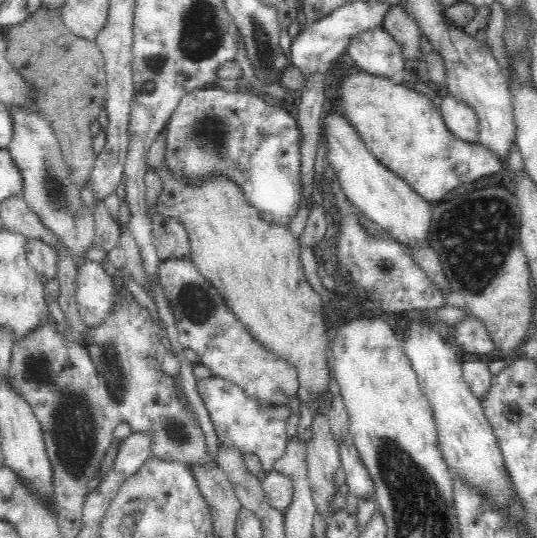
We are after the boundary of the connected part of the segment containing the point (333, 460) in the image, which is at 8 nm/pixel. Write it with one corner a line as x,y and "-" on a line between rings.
313,409
313,421
310,428
312,437
306,444
308,450
306,461
312,497
316,512
329,519
329,516
336,511
331,508
329,500
337,489
333,483
333,474
341,466
339,451
332,437
327,414
318,413

